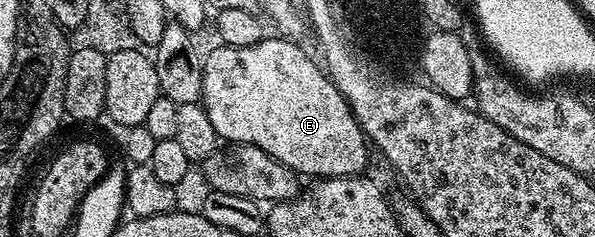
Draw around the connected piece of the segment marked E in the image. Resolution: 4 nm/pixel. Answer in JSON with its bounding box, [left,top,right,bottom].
[202,37,370,179]

